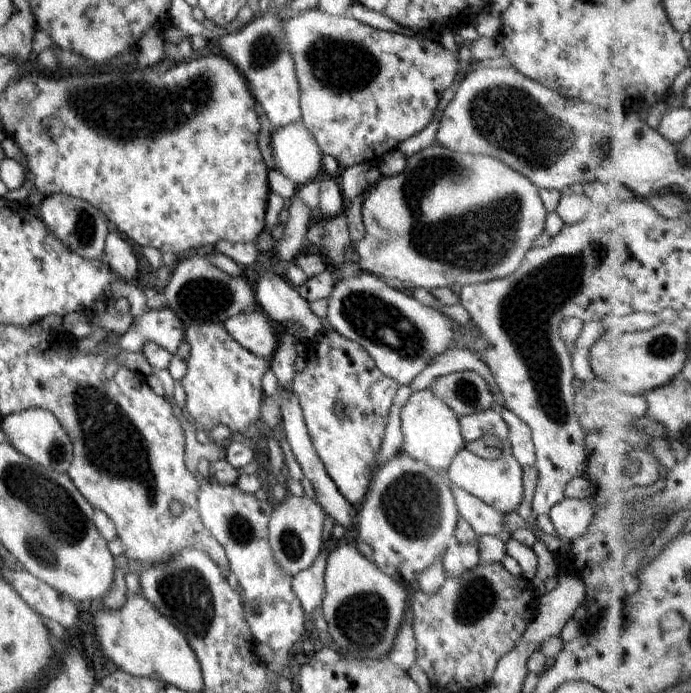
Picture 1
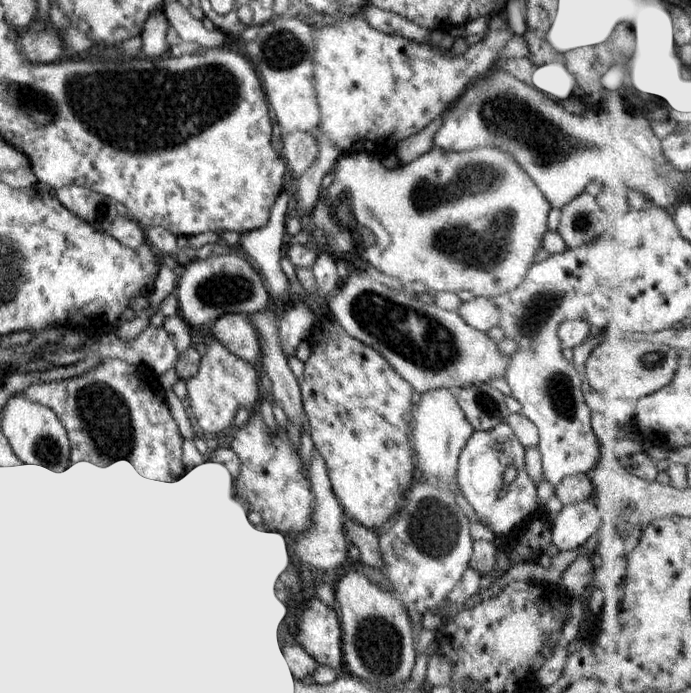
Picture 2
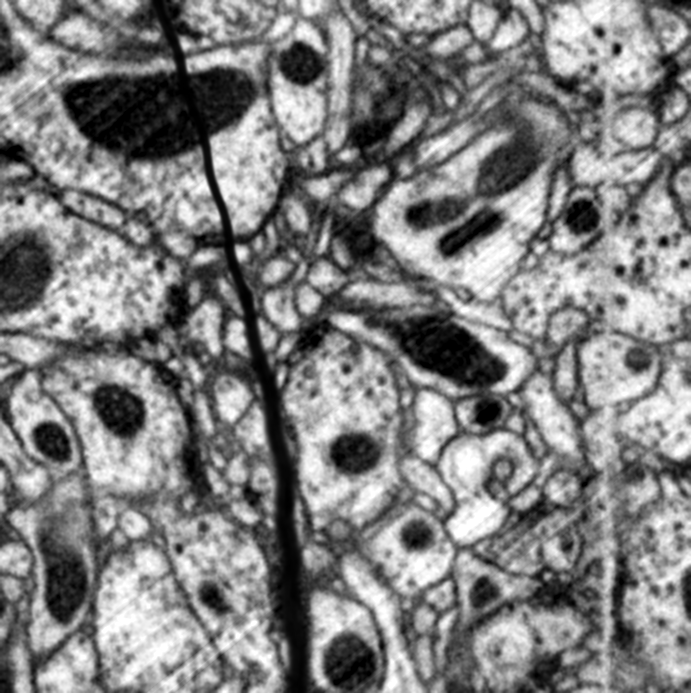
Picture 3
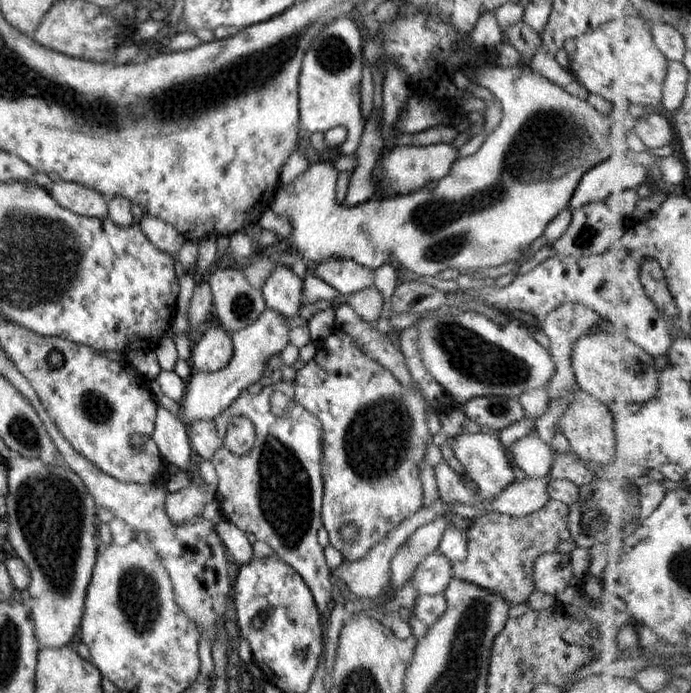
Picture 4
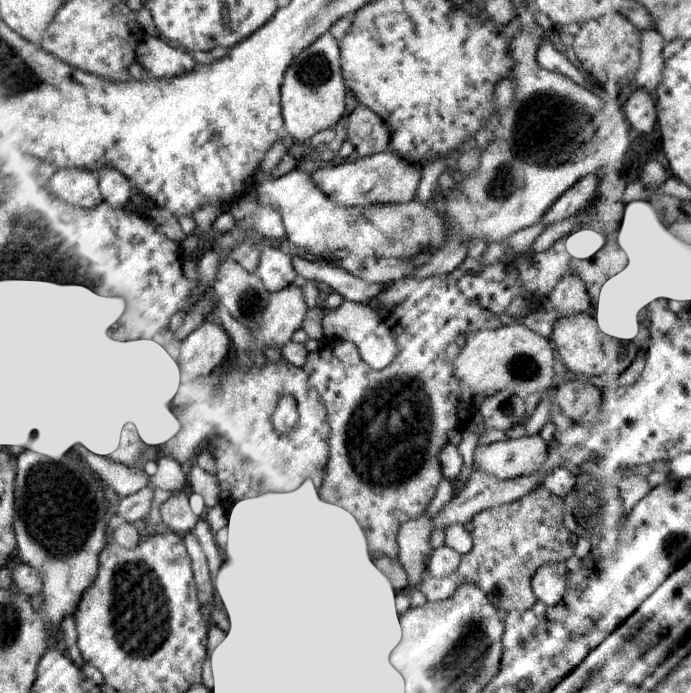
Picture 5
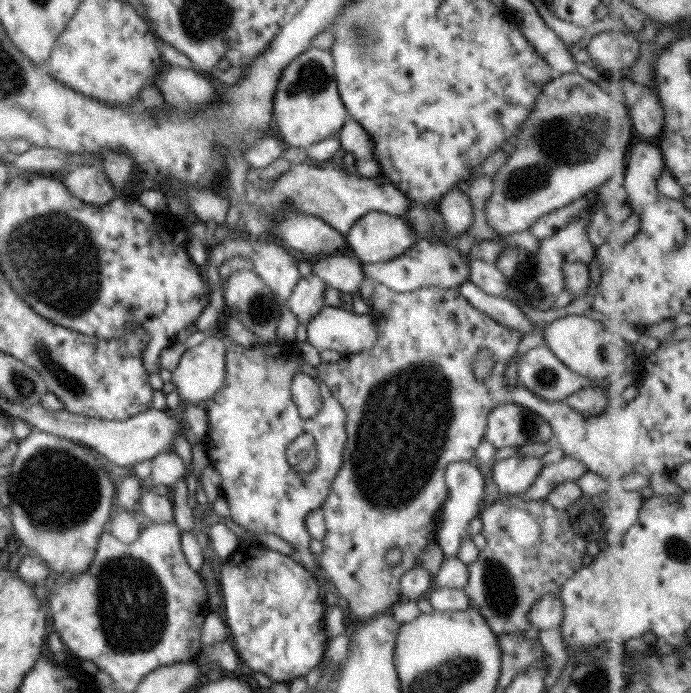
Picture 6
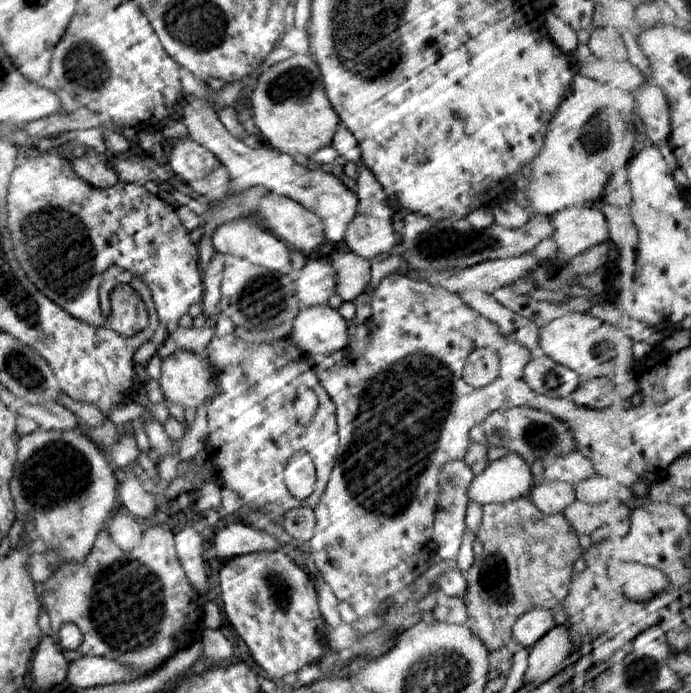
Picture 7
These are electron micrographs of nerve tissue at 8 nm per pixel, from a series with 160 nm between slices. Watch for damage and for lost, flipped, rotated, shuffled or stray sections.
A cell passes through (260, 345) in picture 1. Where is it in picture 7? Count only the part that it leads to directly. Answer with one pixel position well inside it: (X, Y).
(187, 380)

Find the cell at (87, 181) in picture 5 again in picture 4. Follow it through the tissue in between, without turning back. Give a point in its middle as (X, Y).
(85, 201)

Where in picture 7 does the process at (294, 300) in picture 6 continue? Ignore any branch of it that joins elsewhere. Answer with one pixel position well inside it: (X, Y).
(318, 280)

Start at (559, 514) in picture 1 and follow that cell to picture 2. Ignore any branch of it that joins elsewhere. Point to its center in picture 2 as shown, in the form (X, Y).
(576, 524)

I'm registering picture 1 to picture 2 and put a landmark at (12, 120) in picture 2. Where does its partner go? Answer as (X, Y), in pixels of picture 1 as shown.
(5, 125)

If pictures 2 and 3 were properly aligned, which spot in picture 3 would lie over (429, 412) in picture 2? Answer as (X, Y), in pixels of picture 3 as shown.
(414, 408)

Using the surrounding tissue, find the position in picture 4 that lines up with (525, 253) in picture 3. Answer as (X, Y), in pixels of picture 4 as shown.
(531, 251)

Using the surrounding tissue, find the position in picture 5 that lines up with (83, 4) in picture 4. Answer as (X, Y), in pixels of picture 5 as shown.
(85, 1)

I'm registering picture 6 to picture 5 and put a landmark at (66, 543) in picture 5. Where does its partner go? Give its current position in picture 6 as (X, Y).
(61, 536)

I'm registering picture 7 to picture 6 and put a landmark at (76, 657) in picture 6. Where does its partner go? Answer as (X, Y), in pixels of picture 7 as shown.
(71, 661)

